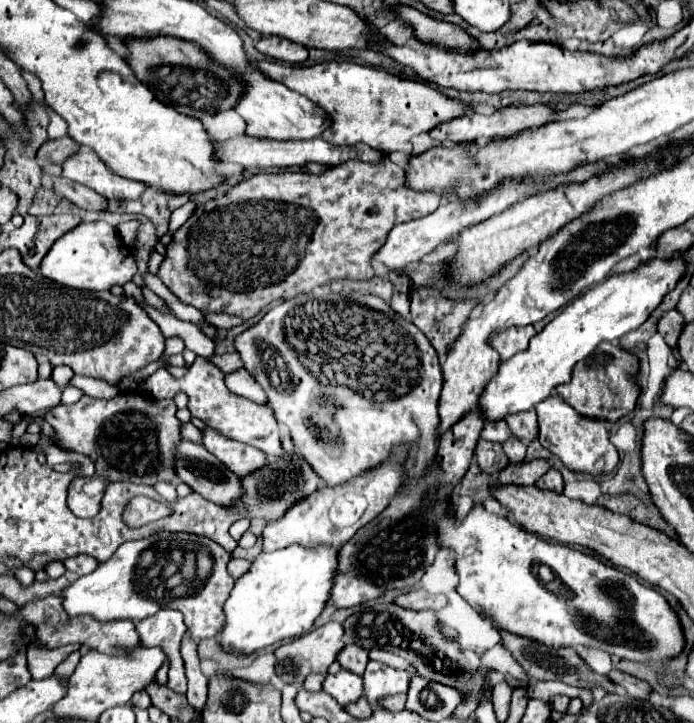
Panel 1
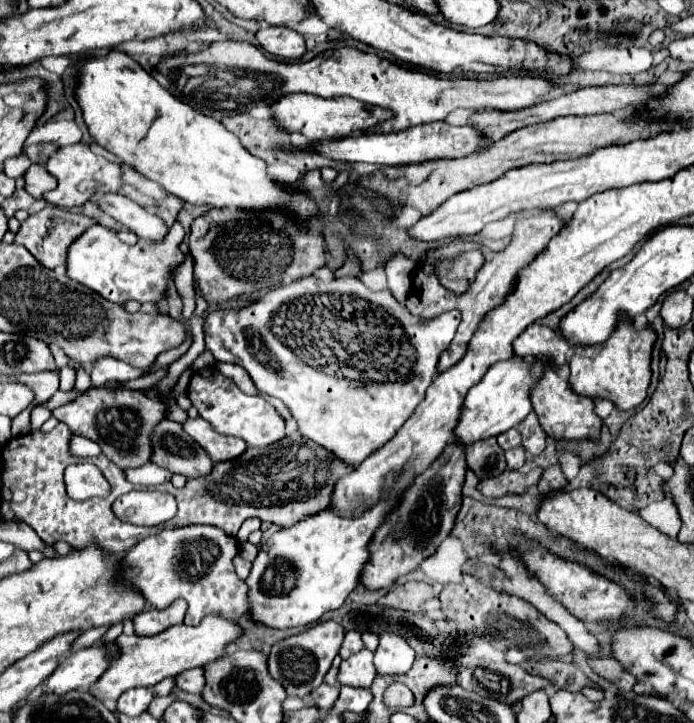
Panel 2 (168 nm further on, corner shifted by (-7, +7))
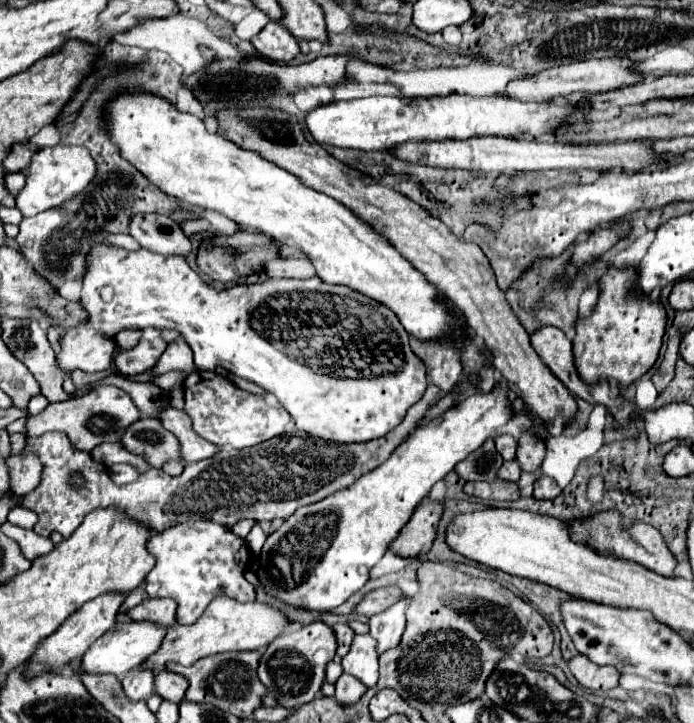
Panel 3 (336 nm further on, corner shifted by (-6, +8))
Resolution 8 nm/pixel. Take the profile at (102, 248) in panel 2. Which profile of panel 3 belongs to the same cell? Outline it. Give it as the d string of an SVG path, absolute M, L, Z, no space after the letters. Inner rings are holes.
M102 242L102 244L96 244L94 248L90 248L90 256L86 256L86 274L84 274L84 286L82 286L82 306L86 308L86 312L90 316L88 324L72 328L72 330L66 330L62 334L62 340L60 340L62 350L56 356L58 364L66 372L70 372L74 368L82 368L84 372L110 370L112 368L112 350L114 350L114 342L110 342L110 338L116 336L122 328L148 328L148 326L158 328L158 330L174 328L190 344L190 348L194 352L194 364L196 364L198 370L216 370L216 366L222 366L228 372L238 374L238 376L262 386L266 392L272 392L278 398L278 402L288 410L288 414L294 418L298 430L304 430L310 436L316 436L316 438L322 438L322 440L354 444L354 442L368 442L368 440L382 438L404 420L408 408L422 398L424 388L426 388L426 366L412 352L410 342L408 342L408 332L400 324L398 316L388 306L376 302L376 300L372 300L372 298L368 298L368 296L364 296L364 294L360 294L360 292L356 292L356 290L352 290L348 286L326 284L318 276L306 278L306 280L298 280L298 278L268 278L264 282L238 284L234 288L218 292L218 290L206 286L202 282L202 278L186 264L186 258L182 258L182 256L162 256L162 254L150 252L146 248L130 252L126 248Z

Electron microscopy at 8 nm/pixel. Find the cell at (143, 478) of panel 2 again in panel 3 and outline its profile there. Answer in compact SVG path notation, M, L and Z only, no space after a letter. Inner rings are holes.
M114 464L114 466L110 466L110 476L116 484L124 486L124 484L136 482L142 476L142 472L132 464Z

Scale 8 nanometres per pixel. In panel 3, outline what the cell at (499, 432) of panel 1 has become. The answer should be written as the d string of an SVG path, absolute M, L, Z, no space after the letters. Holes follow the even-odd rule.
M504 434L504 436L496 438L496 450L502 454L504 460L516 458L516 448L518 448L518 444L516 444L516 440L512 436Z

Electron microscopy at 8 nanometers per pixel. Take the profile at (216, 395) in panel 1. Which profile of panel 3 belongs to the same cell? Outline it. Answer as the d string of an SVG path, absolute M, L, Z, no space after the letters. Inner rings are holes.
M196 370L184 378L182 388L186 400L184 412L192 418L194 430L204 440L218 446L234 446L234 448L256 446L260 442L284 434L286 424L290 422L290 414L286 410L270 406L264 398L240 390L228 378L216 372Z

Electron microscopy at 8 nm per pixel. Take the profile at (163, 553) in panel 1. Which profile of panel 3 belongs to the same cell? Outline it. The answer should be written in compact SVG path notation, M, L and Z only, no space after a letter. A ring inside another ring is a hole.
M196 520L172 526L154 534L146 548L156 556L156 568L146 576L146 592L150 598L170 596L176 600L178 624L194 624L218 596L230 596L238 602L252 602L256 598L254 586L244 580L250 558L246 542L216 522Z

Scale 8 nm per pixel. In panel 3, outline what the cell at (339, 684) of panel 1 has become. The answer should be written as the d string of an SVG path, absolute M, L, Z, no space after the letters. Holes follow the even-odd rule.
M368 634L356 636L350 652L342 658L342 668L346 674L358 678L364 686L372 688L378 682L376 640Z

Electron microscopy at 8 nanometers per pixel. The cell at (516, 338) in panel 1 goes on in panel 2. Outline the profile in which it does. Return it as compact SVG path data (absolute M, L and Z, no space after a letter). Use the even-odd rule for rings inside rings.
M539 323L529 325L523 331L523 335L519 335L513 341L513 349L515 355L523 359L529 357L547 359L555 365L555 369L563 369L571 357L571 345L567 343L567 339L559 331Z

